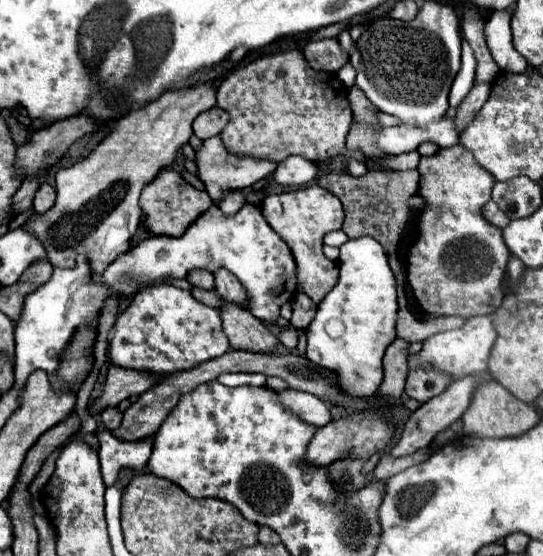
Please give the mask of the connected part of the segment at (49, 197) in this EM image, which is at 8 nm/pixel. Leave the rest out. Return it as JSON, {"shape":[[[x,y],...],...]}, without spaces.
{"shape":[[[41,183],[35,195],[35,201],[33,201],[33,209],[45,213],[53,203],[55,203],[55,189],[49,183]]]}

